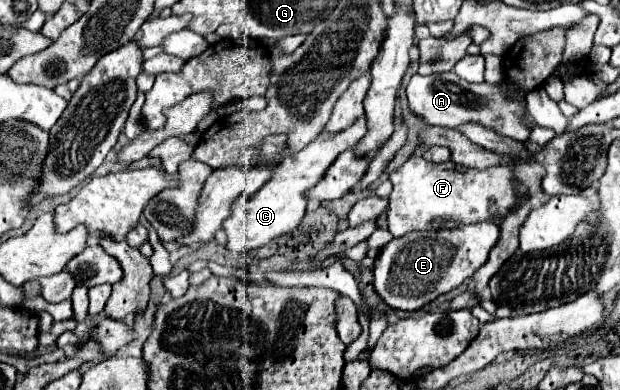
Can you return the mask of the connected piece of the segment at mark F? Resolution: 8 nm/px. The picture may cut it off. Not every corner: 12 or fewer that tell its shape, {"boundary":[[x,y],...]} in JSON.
{"boundary":[[413,153],[389,175],[389,232],[503,217],[513,179],[543,203],[543,167],[475,171]]}

